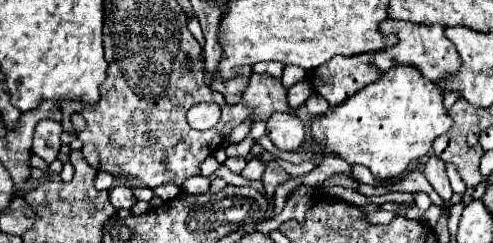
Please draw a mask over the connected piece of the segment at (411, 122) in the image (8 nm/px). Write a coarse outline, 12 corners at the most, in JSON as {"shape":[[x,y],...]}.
{"shape":[[414,68],[316,116],[322,154],[396,178],[450,130]]}

